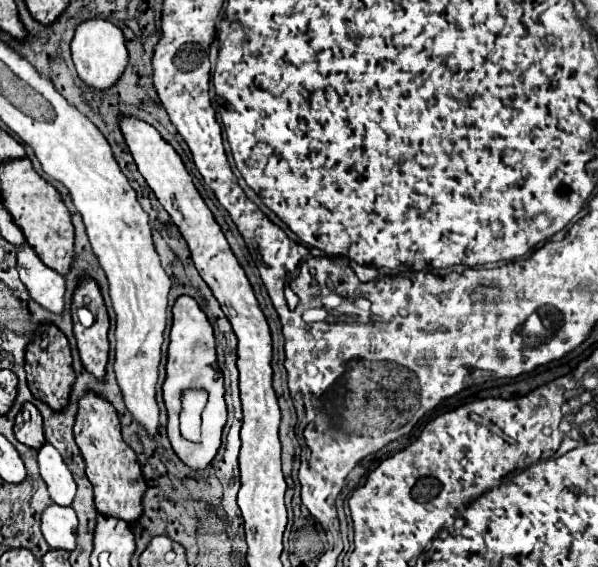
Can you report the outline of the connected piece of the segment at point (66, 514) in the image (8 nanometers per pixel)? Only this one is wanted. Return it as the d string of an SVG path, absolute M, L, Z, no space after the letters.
M50 505L42 513L42 533L50 549L74 551L76 547L76 527L78 517L72 507Z

